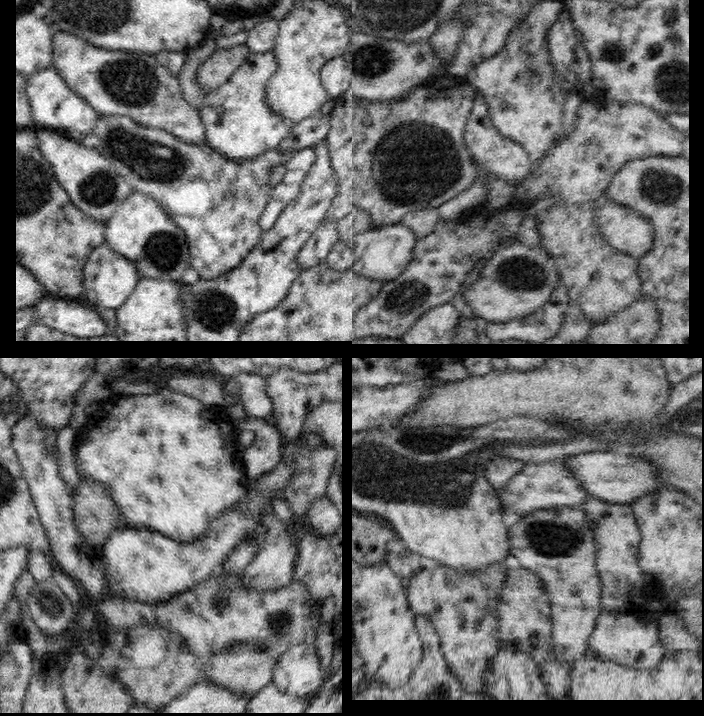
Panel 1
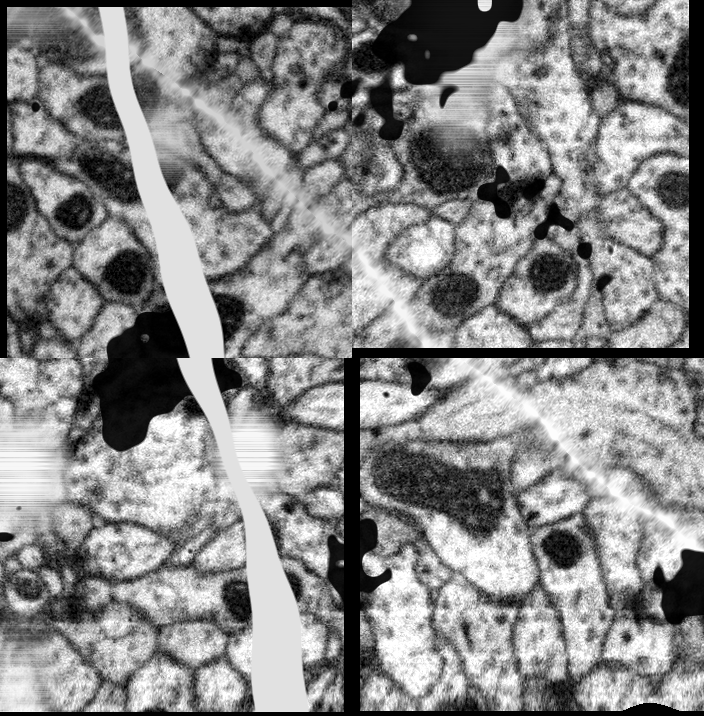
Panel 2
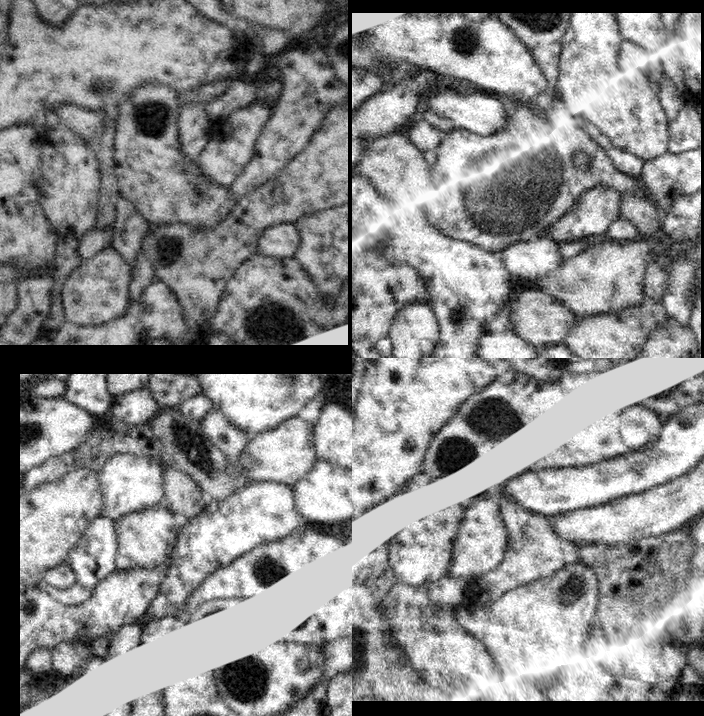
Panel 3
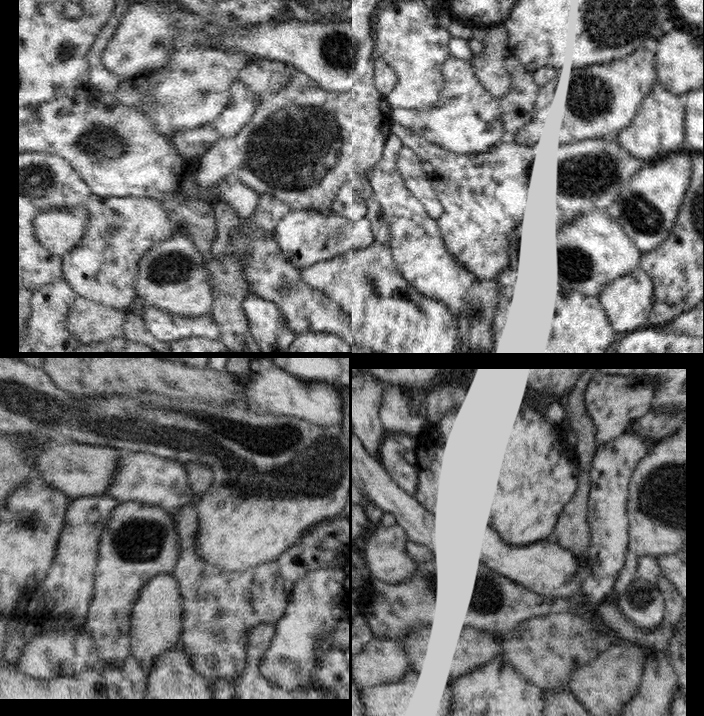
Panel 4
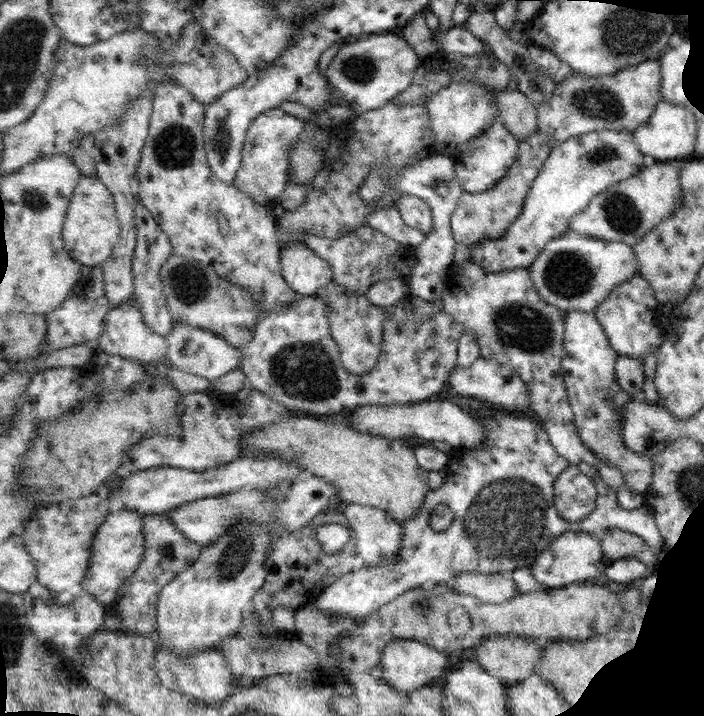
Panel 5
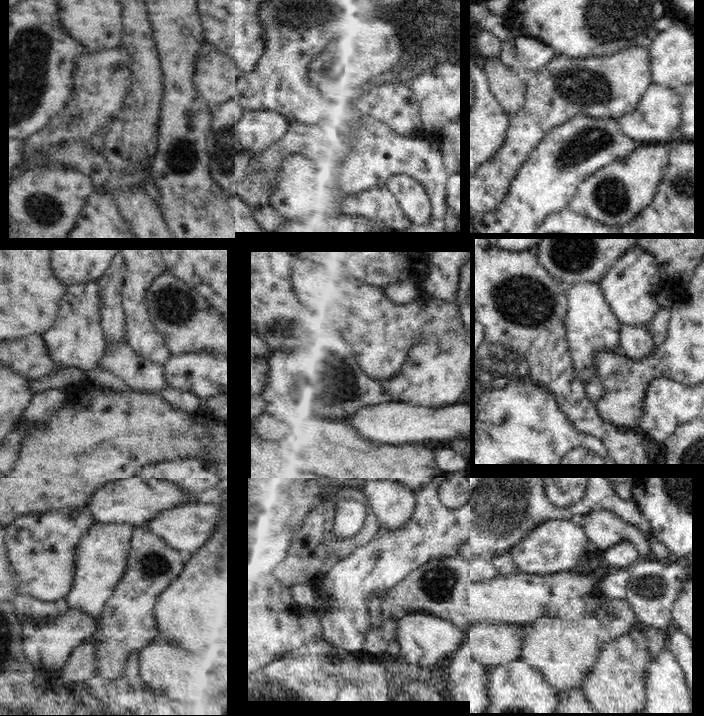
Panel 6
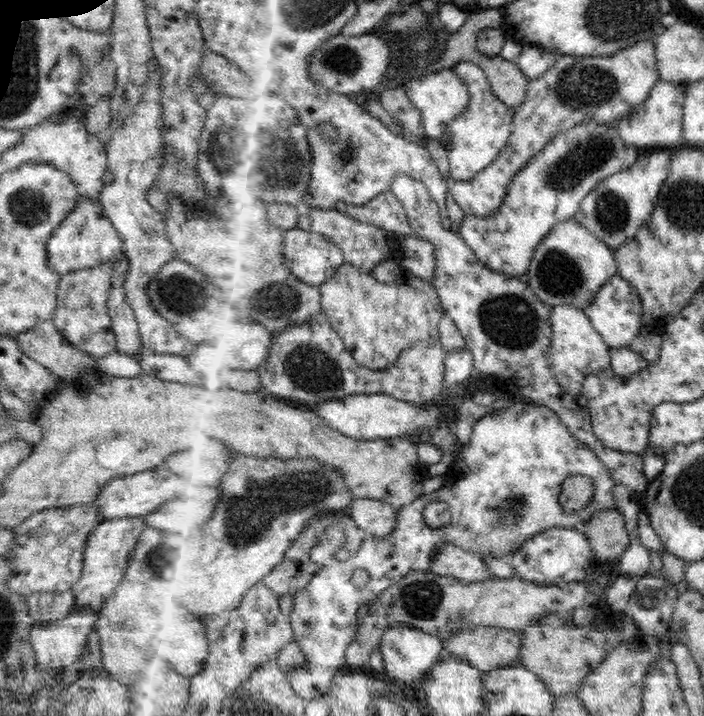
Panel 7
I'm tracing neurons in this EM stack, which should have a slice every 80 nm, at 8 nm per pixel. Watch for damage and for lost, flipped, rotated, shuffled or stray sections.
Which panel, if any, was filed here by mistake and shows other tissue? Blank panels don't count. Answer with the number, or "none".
none

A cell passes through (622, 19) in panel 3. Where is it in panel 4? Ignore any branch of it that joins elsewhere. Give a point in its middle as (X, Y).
(630, 300)

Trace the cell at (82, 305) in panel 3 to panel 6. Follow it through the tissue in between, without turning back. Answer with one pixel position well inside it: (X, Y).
(122, 360)

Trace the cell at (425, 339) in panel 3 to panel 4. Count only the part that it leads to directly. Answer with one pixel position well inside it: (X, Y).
(382, 662)

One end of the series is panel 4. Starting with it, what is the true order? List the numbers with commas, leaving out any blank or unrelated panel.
4, 1, 2, 7, 6, 5, 3

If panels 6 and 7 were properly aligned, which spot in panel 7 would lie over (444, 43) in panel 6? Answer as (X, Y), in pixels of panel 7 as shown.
(446, 50)

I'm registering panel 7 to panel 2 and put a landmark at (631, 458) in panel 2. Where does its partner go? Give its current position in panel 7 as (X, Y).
(112, 464)

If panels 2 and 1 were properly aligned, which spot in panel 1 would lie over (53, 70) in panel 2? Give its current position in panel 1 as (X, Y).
(64, 41)

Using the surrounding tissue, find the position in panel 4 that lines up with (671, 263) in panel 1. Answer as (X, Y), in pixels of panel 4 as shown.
(27, 257)

